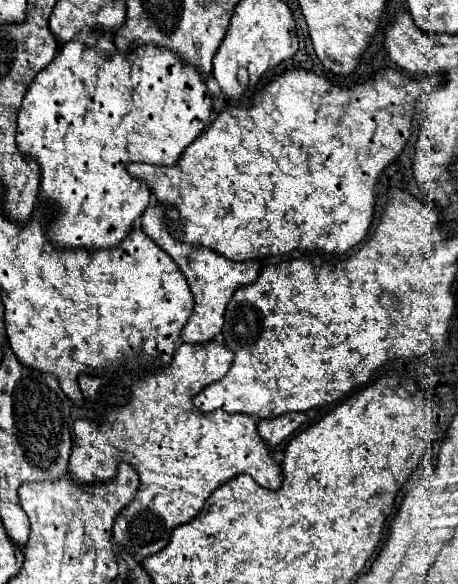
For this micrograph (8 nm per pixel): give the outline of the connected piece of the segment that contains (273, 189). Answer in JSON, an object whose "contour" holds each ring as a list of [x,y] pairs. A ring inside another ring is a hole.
{"contour":[[[291,69],[283,75],[275,75],[273,81],[269,81],[261,91],[257,91],[249,105],[235,105],[231,109],[223,109],[217,119],[193,141],[179,157],[175,165],[161,167],[161,165],[147,165],[147,163],[129,163],[127,171],[145,181],[149,189],[157,195],[157,201],[163,205],[175,205],[179,209],[179,223],[181,227],[173,231],[177,239],[183,239],[191,245],[207,247],[231,261],[247,261],[247,259],[259,259],[269,255],[285,255],[291,251],[303,251],[303,253],[335,253],[343,255],[357,243],[361,243],[369,231],[373,207],[375,207],[375,185],[383,173],[383,169],[403,151],[409,135],[411,135],[411,121],[415,113],[415,103],[419,99],[419,83],[409,79],[397,69],[381,69],[377,71],[369,81],[355,85],[353,89],[341,89],[333,85],[331,81],[319,77],[317,73],[305,71],[305,69]]]}

